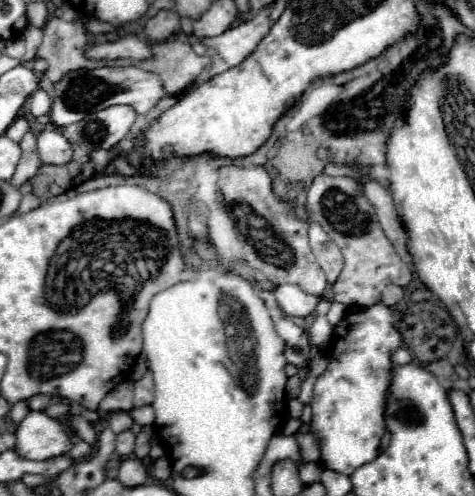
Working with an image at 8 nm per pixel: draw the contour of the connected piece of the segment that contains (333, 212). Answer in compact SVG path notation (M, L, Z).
M316 175L308 187L310 215L322 225L322 229L342 249L344 267L338 279L332 283L332 301L350 307L370 307L380 301L382 289L388 283L406 287L412 281L412 265L404 263L392 243L386 239L374 207L362 193L362 187L352 177L328 177Z

